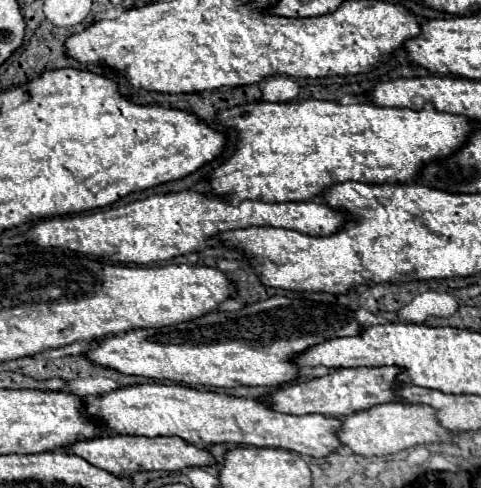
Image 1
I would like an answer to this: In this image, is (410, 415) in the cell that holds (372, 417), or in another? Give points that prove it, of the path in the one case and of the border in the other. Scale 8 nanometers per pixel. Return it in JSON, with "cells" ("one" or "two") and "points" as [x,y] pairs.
{"cells":"one","points":[[390,410]]}

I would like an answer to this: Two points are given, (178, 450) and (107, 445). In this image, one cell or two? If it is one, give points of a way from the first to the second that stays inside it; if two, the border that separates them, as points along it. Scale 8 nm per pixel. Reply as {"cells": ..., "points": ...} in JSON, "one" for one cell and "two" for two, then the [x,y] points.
{"cells":"one","points":[[143,446],[115,446]]}

